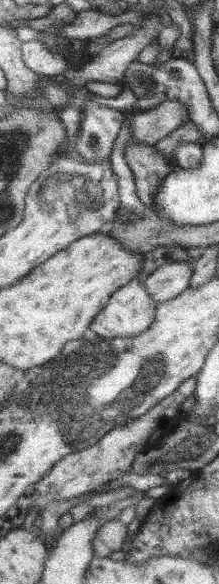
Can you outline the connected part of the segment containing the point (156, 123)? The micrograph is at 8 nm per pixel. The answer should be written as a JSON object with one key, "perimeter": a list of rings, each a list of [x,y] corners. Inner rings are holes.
{"perimeter":[[[164,101],[155,109],[128,114],[132,139],[139,144],[156,146],[190,119],[190,107],[182,101]]]}

